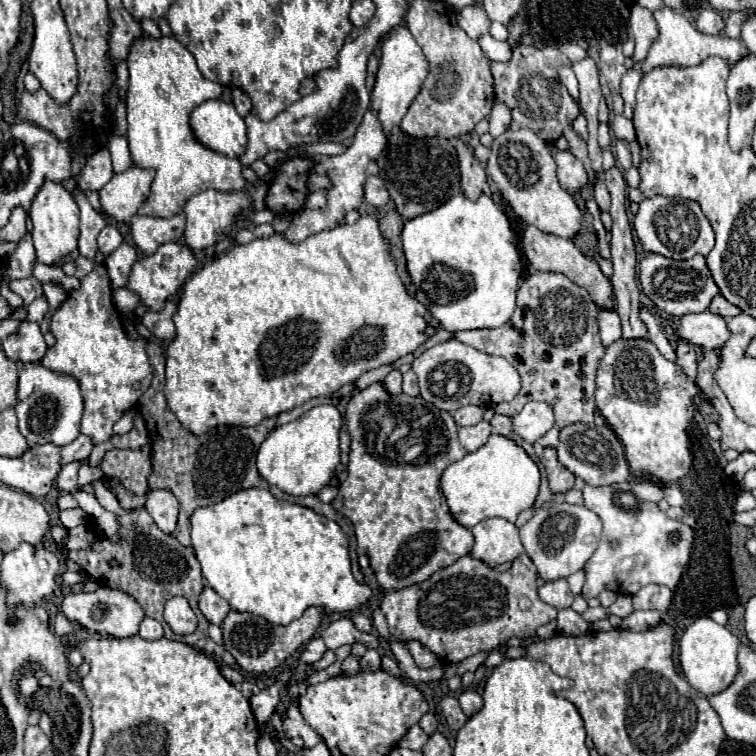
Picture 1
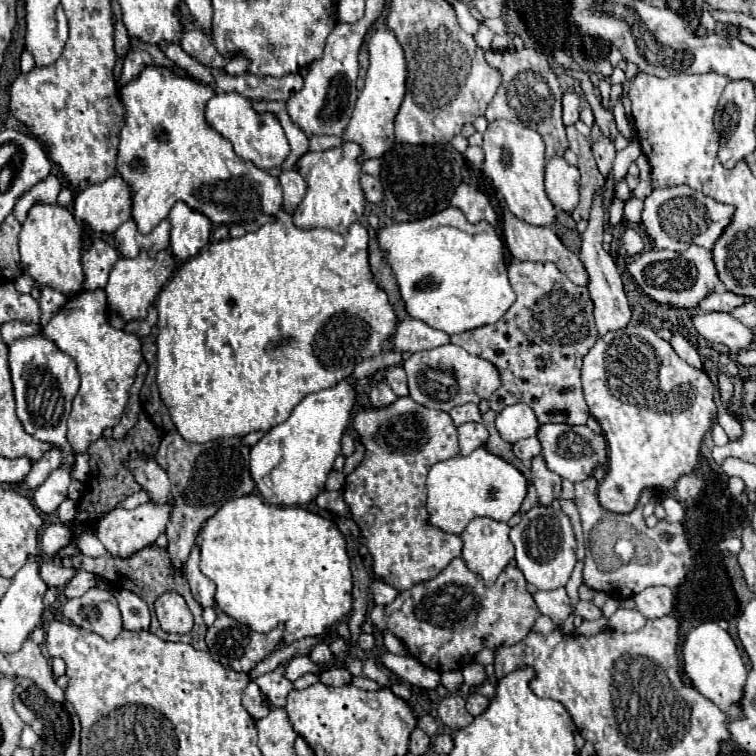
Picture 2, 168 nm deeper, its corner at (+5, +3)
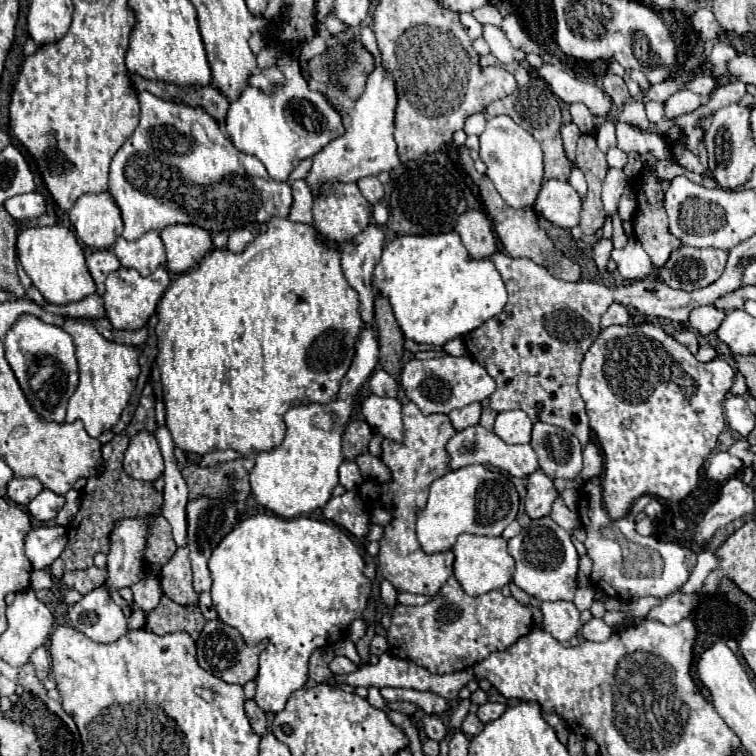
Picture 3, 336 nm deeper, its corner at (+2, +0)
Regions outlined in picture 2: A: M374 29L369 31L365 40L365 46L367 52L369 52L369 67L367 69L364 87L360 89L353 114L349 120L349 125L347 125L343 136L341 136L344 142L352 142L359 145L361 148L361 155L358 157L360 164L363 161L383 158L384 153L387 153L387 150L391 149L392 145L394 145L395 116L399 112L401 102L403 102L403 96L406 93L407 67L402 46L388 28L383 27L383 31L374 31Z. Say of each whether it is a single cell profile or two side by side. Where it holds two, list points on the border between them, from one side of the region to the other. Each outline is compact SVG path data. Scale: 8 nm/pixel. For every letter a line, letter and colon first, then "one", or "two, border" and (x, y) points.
A: one

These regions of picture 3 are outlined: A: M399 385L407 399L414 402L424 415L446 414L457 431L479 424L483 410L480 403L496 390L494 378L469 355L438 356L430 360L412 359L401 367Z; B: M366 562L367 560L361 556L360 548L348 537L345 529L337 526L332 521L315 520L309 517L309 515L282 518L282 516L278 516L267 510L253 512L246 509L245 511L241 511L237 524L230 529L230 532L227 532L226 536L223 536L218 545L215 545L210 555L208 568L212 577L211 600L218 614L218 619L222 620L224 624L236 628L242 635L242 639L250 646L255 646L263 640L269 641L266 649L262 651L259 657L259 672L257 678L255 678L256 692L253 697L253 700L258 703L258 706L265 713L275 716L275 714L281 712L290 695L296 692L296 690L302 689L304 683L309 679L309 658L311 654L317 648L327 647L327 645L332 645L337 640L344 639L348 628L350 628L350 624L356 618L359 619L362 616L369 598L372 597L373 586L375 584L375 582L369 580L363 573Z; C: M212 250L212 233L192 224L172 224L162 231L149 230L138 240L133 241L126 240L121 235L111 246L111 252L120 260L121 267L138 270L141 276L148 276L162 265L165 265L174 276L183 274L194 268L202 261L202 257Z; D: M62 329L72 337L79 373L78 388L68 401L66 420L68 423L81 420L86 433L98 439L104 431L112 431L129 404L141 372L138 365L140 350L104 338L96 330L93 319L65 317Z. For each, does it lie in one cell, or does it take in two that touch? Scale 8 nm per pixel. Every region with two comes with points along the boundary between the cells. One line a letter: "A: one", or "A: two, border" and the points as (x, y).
A: two, border (479, 403), (473, 401), (453, 409), (447, 415)
B: one
C: two, border (160, 231), (159, 235), (165, 247), (166, 265)
D: one

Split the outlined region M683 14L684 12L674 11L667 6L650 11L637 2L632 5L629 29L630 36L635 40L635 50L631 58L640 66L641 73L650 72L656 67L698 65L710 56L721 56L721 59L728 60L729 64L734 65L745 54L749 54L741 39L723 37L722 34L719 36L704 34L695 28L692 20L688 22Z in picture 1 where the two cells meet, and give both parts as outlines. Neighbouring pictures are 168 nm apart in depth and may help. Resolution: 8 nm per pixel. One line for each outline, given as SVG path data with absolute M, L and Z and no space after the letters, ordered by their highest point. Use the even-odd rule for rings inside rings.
M635 2L629 17L629 29L630 36L635 40L635 50L631 58L636 65L640 65L646 59L649 48L660 35L653 11Z
M663 6L656 11L653 15L657 24L658 35L656 42L649 48L646 59L641 63L641 73L650 72L656 67L687 67L698 65L704 59L710 56L721 56L721 59L728 60L729 64L734 65L735 62L742 59L745 54L749 54L746 45L741 39L732 39L728 37L711 36L704 34L695 28L694 22L686 20L682 16L684 12L674 11L672 8Z

